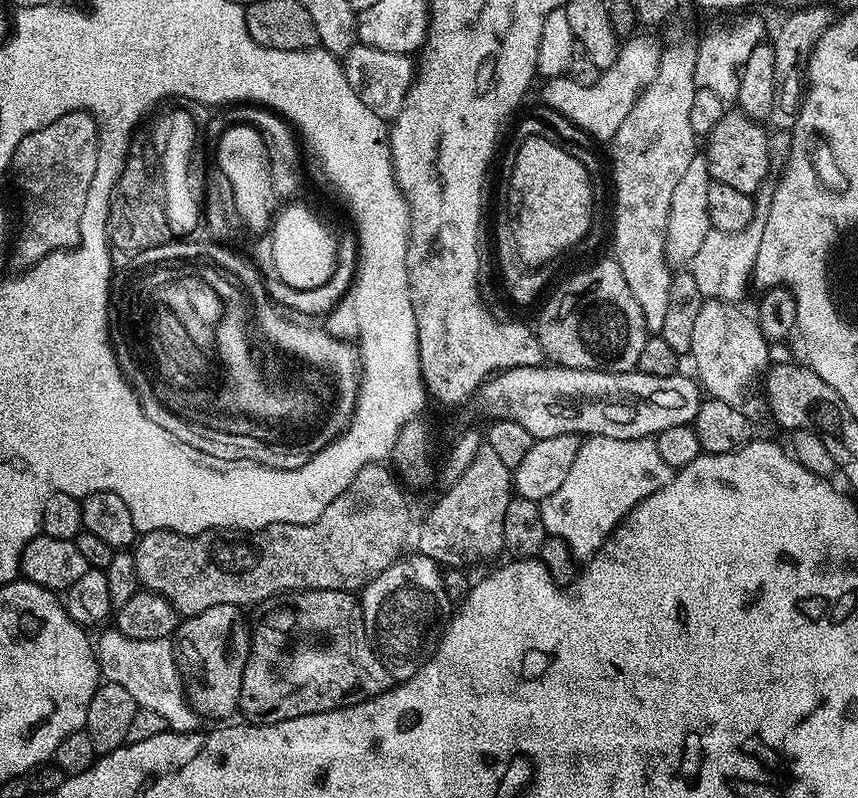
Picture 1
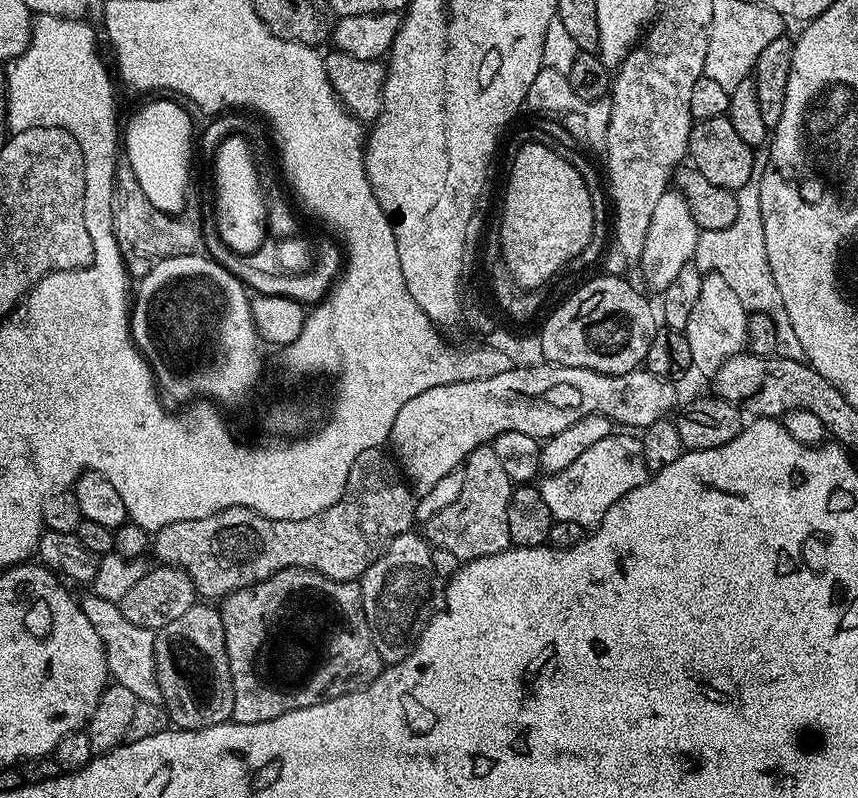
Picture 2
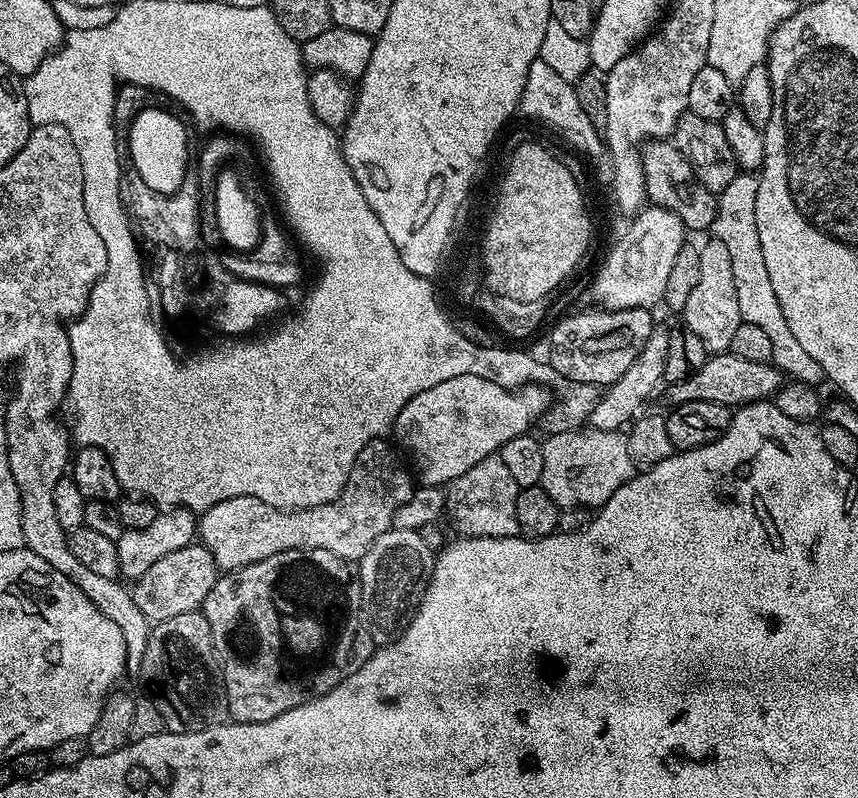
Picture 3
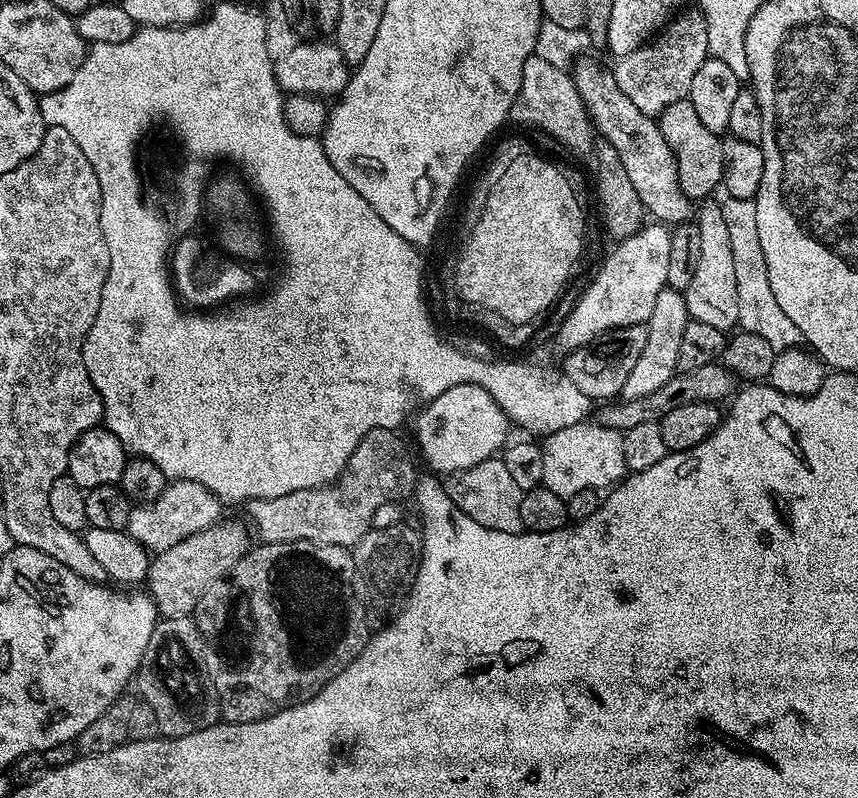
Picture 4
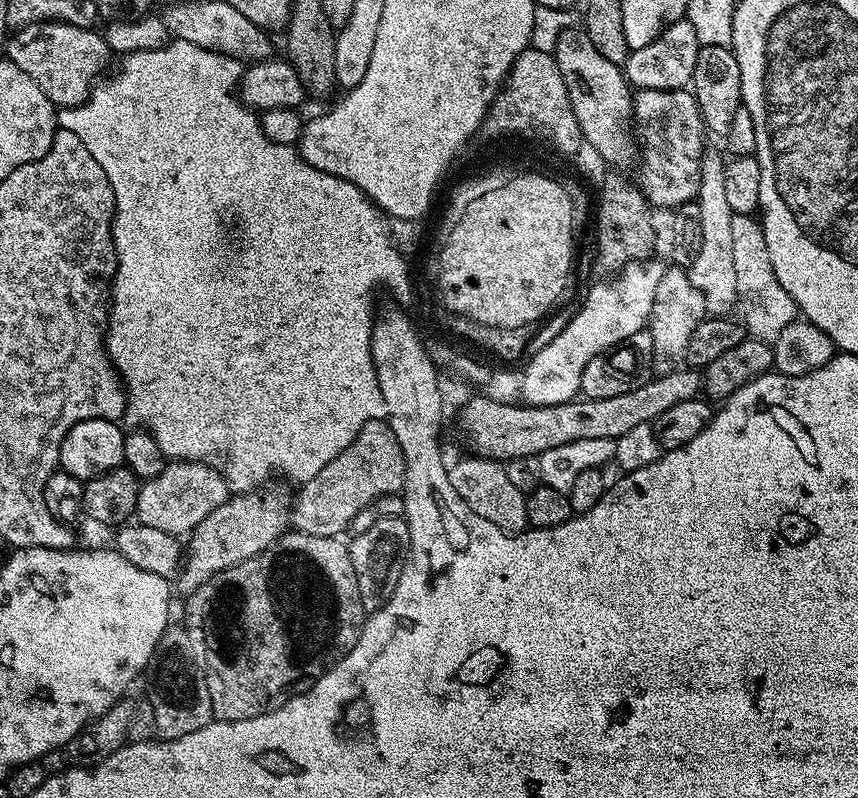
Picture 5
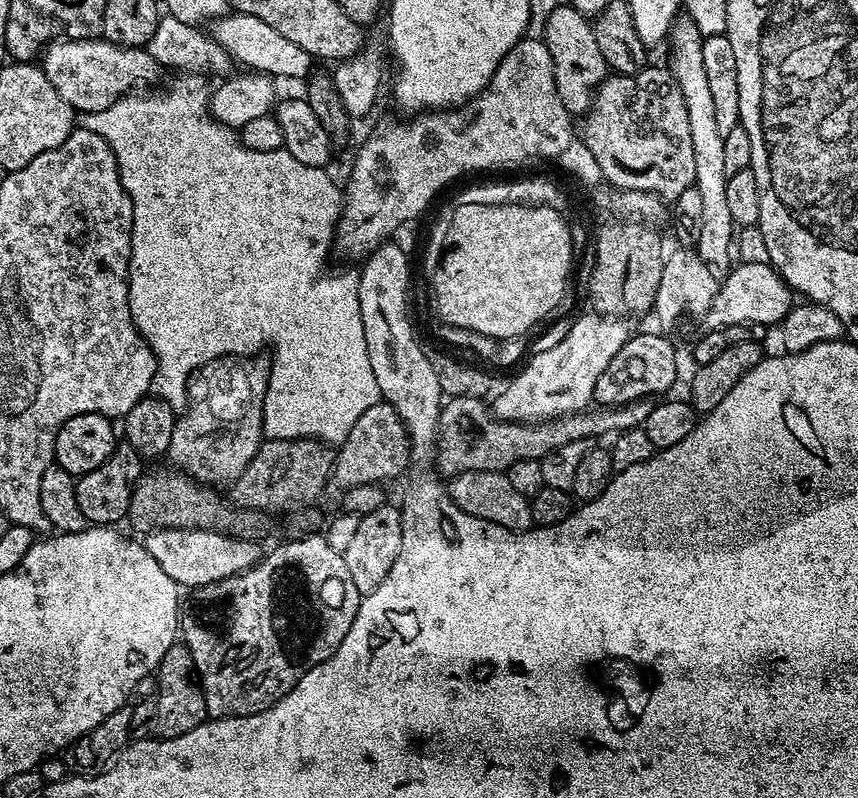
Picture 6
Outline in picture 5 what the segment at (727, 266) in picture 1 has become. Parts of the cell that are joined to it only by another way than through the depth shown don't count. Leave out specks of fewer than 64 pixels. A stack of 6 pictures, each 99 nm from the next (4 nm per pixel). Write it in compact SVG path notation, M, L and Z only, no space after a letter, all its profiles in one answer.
M733 215L730 227L738 290L743 299L748 299L748 309L742 317L745 333L754 340L775 342L778 334L782 334L782 330L786 330L786 326L798 318L796 303L790 294L786 294L786 290L782 290L782 282L778 282L774 274L774 266L770 266L770 250L766 250L763 223L755 215Z

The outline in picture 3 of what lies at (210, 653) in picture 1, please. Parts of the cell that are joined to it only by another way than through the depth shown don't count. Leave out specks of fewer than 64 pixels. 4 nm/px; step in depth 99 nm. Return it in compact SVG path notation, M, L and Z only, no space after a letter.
M200 610L166 618L149 631L138 679L144 687L143 695L158 706L158 714L162 714L167 731L201 732L229 719L223 683L213 669L213 673L208 669L206 661L196 657L192 649L208 650L211 647L210 622L206 622Z

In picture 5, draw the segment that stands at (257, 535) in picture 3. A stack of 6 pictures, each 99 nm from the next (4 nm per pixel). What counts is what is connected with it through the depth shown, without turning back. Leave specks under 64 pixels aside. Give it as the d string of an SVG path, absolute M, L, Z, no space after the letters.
M387 419L371 420L366 422L366 426L362 426L362 430L358 430L358 438L354 438L354 442L350 442L350 446L346 446L346 450L342 450L342 454L338 454L338 458L334 458L334 462L326 462L326 466L322 466L322 470L318 470L318 474L314 474L314 478L305 480L299 485L300 493L294 496L290 504L291 527L297 533L306 536L339 537L341 534L347 533L350 518L354 518L354 514L358 514L358 510L373 507L376 500L382 498L382 494L390 494L403 487L402 446L398 442L398 438L394 438L394 430L388 425Z

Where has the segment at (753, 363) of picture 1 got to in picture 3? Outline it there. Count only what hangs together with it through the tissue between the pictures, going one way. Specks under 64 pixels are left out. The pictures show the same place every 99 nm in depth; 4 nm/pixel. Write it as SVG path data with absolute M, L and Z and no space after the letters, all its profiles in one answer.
M709 238L699 245L700 257L698 283L690 294L682 313L683 327L689 328L698 338L702 338L709 353L727 352L738 326L742 323L738 310L738 289L734 286L734 269L730 266L730 254L726 246L715 238Z

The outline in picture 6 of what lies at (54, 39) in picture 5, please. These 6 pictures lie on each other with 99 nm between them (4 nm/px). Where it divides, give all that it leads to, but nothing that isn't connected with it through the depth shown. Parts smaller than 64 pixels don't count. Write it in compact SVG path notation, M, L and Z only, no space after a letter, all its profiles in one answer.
M103 38L53 40L42 53L42 67L46 78L50 78L50 86L54 86L58 95L80 114L106 110L133 90L151 85L148 83L162 72L145 47L123 48Z

